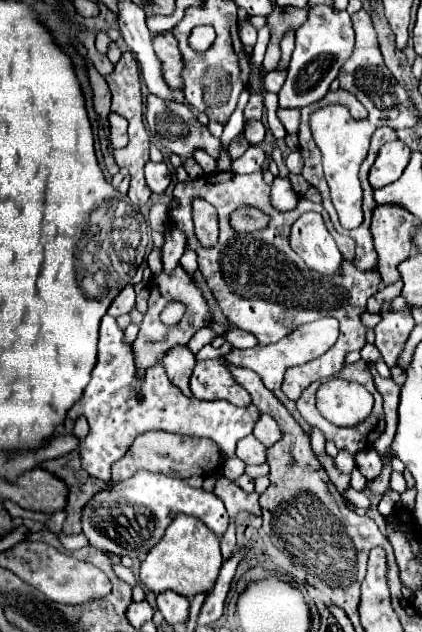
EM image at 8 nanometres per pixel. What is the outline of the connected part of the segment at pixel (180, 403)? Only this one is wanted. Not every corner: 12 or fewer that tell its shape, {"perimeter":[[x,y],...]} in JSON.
{"perimeter":[[112,315],[82,399],[82,467],[110,467],[148,431],[212,439],[224,455],[260,411],[186,397],[162,361],[142,375]]}

